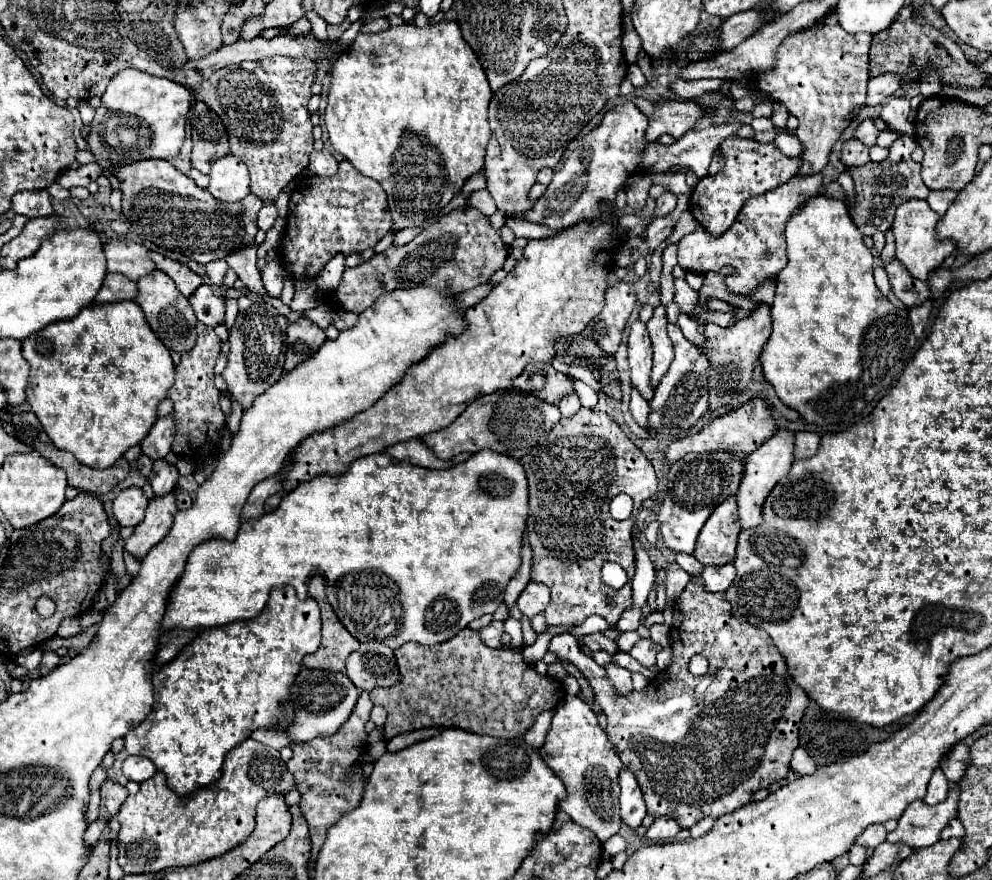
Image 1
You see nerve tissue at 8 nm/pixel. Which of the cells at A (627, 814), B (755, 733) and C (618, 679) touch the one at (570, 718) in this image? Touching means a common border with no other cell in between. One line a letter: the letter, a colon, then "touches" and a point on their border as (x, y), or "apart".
A: touches (619, 795)
B: touches (614, 748)
C: apart

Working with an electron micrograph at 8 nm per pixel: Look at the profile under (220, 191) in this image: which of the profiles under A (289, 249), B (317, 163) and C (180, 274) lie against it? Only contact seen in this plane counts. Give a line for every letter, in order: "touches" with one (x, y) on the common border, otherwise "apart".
A: apart
B: apart
C: apart

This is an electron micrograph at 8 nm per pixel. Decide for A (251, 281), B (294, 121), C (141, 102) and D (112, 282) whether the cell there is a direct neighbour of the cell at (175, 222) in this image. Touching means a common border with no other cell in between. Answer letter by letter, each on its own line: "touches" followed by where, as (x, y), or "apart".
A: touches (238, 247)
B: touches (256, 195)
C: touches (138, 159)
D: apart

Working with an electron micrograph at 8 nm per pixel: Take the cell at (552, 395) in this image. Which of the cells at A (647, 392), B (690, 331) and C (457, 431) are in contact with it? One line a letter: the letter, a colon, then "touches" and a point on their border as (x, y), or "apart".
A: apart
B: apart
C: touches (534, 395)

